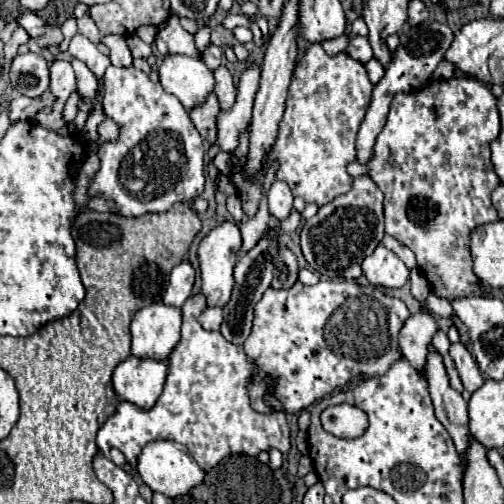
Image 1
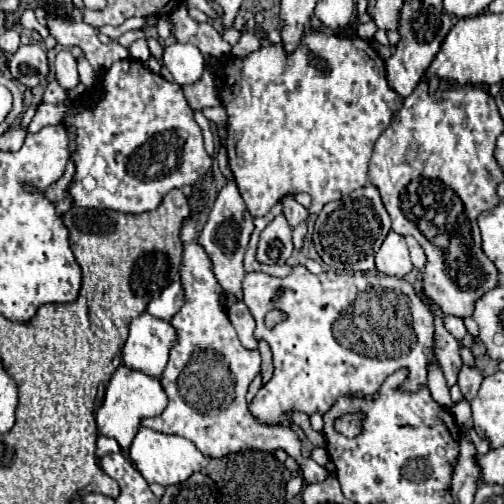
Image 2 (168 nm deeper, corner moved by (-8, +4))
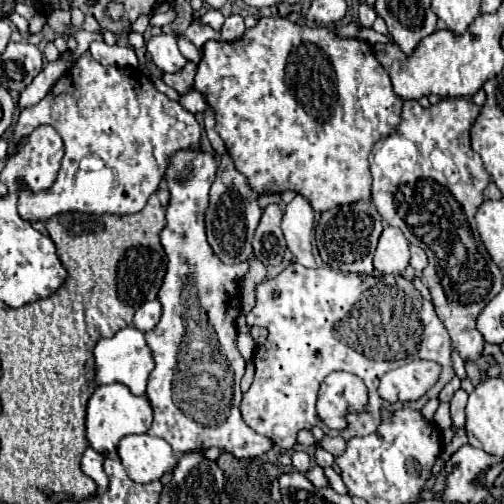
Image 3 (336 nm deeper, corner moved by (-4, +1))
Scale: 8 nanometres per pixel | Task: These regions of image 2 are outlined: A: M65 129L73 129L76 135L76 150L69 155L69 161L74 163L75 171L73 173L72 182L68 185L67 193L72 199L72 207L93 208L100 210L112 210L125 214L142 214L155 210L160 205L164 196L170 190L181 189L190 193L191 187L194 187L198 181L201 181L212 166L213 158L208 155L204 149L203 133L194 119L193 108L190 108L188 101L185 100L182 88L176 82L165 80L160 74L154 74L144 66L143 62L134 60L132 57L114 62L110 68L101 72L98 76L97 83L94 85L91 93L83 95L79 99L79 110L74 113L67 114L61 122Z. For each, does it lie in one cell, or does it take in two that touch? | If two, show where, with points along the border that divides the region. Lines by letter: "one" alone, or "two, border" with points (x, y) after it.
A: one

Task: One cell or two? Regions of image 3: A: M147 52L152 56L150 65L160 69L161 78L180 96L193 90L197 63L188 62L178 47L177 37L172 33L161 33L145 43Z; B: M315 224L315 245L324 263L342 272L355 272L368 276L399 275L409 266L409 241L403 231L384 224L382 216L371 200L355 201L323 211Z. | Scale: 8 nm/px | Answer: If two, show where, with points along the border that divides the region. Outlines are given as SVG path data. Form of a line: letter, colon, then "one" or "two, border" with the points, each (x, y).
A: two, border (188, 62), (179, 71), (172, 73), (163, 72), (160, 75)
B: two, border (384, 224), (372, 257), (374, 272)

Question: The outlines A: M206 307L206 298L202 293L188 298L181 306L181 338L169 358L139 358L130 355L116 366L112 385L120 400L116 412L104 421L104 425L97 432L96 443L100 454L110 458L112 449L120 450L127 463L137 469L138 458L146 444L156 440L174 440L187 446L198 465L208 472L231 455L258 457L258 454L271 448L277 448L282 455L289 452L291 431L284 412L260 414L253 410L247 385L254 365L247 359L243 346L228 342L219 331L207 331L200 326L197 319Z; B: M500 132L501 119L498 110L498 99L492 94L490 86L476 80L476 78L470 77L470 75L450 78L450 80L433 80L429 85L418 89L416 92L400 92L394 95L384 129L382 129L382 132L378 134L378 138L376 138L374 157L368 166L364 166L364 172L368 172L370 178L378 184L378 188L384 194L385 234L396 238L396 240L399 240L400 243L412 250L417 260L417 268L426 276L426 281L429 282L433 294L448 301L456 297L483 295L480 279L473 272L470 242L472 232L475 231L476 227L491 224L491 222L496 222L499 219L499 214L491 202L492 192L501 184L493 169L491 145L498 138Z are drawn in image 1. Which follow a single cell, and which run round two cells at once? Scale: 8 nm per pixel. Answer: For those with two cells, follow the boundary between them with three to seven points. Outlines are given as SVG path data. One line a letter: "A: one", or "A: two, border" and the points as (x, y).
A: two, border (169, 358), (163, 388), (159, 396), (148, 408), (141, 408), (126, 399), (120, 400)
B: one

